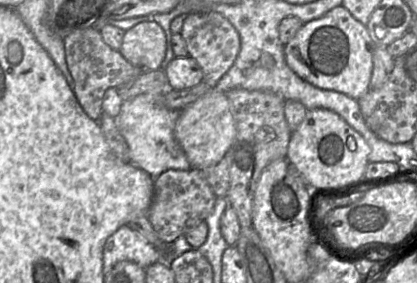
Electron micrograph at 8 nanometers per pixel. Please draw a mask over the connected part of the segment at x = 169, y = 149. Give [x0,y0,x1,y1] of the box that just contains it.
[114,93,192,179]

